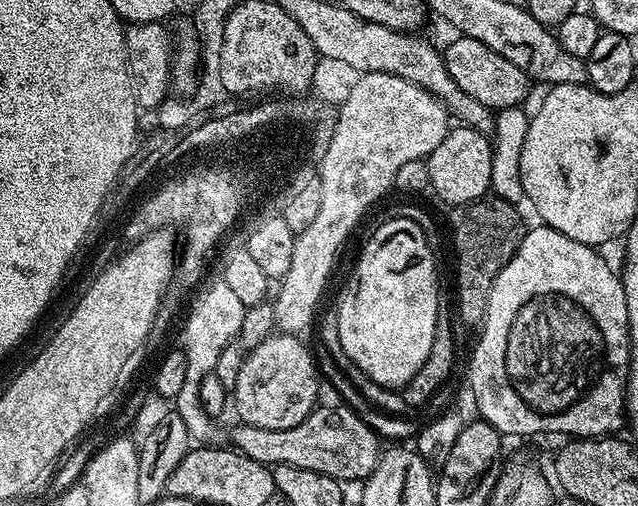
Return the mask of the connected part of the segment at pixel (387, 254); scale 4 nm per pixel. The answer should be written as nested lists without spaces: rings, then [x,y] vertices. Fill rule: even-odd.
[[[390,216],[390,221],[385,221],[369,237],[369,242],[361,249],[361,258],[357,261],[357,290],[353,293],[353,298],[349,301],[349,306],[339,312],[339,340],[343,351],[376,384],[383,385],[389,389],[400,390],[427,363],[427,355],[431,355],[431,343],[435,343],[435,323],[437,322],[437,313],[442,309],[442,302],[437,302],[437,275],[439,279],[439,269],[437,273],[437,261],[435,251],[428,245],[428,239],[419,227],[419,223],[412,222],[409,218],[399,218]]]

